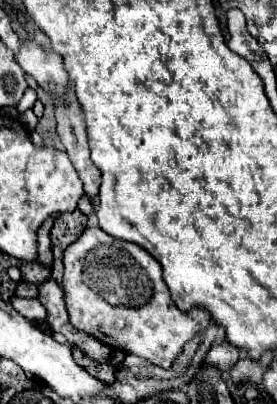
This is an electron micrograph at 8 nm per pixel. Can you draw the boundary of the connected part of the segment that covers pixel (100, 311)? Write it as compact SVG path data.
M86 228L82 236L64 250L62 292L72 326L92 334L110 348L136 354L166 370L184 352L184 344L210 324L206 310L194 308L190 314L184 314L172 304L160 264L148 252L132 242L112 238L100 228Z

